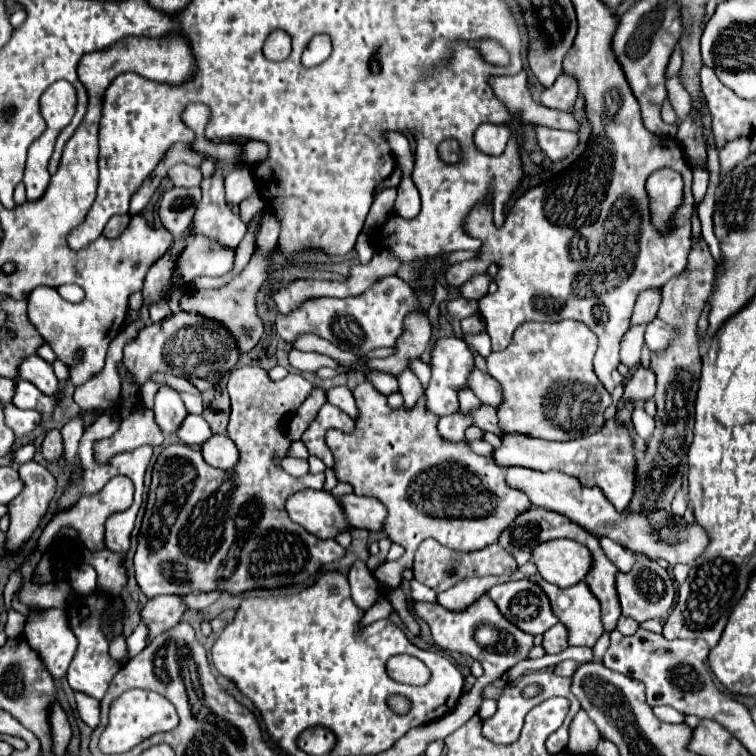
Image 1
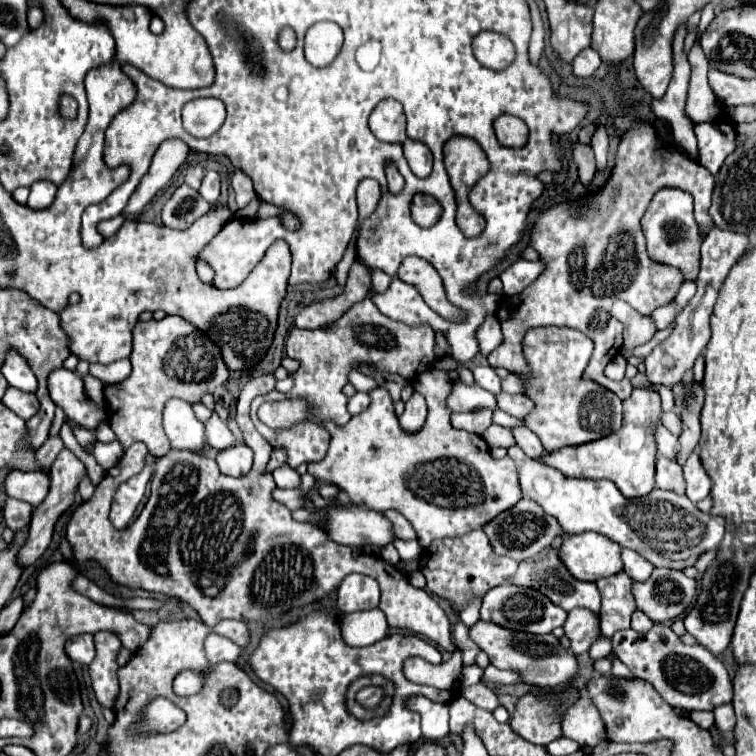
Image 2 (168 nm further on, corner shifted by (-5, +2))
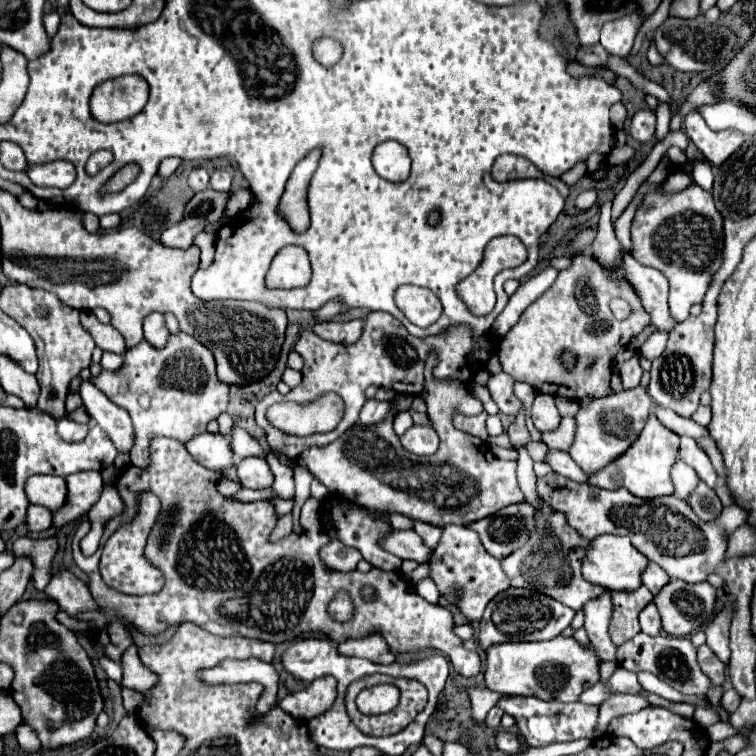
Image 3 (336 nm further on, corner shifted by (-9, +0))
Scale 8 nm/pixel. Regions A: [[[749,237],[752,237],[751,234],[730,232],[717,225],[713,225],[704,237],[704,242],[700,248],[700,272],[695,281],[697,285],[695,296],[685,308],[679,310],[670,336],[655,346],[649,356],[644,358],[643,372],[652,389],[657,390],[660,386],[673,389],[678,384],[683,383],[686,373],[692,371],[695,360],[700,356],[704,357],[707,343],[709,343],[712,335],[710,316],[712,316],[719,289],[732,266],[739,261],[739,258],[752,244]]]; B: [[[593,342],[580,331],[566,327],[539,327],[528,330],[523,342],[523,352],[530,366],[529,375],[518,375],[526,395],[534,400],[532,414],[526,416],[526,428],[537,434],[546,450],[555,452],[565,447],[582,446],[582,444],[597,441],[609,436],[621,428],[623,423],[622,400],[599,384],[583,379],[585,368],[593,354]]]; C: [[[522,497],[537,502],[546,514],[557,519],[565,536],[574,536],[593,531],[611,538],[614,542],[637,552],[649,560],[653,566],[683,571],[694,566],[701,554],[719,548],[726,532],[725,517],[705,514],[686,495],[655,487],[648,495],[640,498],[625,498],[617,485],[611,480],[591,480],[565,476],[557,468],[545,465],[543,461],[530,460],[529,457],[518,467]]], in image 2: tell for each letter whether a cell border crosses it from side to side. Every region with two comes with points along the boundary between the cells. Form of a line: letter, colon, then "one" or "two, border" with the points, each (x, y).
A: one
B: one
C: one

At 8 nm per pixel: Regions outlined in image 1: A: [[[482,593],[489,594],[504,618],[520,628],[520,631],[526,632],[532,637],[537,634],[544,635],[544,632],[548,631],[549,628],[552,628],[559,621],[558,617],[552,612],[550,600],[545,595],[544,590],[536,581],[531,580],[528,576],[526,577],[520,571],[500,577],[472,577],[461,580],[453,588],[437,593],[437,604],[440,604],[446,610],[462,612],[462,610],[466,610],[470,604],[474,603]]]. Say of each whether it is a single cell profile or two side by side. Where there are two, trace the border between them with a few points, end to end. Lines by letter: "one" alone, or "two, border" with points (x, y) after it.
A: two, border (525, 576), (519, 579), (510, 579), (496, 583), (487, 592)

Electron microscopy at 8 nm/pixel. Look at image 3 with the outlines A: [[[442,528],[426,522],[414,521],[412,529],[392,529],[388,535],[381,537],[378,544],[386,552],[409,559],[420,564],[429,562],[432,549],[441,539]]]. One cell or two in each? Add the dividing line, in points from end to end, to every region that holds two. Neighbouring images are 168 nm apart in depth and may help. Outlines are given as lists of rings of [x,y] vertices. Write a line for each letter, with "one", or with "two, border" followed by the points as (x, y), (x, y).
A: two, border (411, 529), (421, 539), (431, 549)

